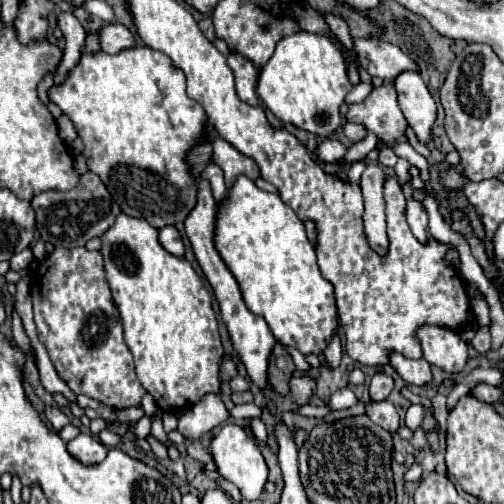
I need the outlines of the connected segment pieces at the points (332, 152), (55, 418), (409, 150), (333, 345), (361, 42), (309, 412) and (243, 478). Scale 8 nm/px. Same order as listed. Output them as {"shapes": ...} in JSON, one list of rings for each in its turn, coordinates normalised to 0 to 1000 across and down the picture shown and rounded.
{"shapes":[[[[645,278],[633,298],[629,298],[629,317],[633,321],[661,321],[661,317],[673,317],[677,310],[685,310],[688,294],[669,282],[669,278]]],[[[93,806],[89,810],[89,825],[93,825],[93,833],[105,841],[105,849],[117,857],[121,849],[129,849],[133,841],[141,841],[141,833],[137,833],[137,825],[117,810],[117,806]]],[[[792,278],[788,286],[780,286],[780,298],[784,298],[788,310],[812,317],[812,325],[819,325],[819,329],[827,329],[835,337],[835,349],[839,349],[839,357],[847,365],[847,377],[855,377],[855,369],[851,369],[851,341],[847,341],[851,321],[843,317],[843,310],[835,310],[808,278]]],[[[669,663],[661,667],[661,675],[653,679],[653,687],[641,702],[645,702],[645,714],[649,714],[653,730],[669,730],[677,722],[677,679],[673,679]]],[[[700,75],[700,99],[712,111],[716,135],[728,139],[736,151],[752,151],[760,159],[776,159],[800,139],[827,139],[823,123],[804,103],[796,103],[796,95],[788,95],[784,87],[772,87],[756,75]]],[[[607,802],[607,804],[593,806],[589,812],[589,817],[595,823],[601,823],[607,827],[623,827],[629,831],[641,831],[657,815],[659,812],[651,804],[633,808],[633,806],[619,806],[619,804]]],[[[446,841],[419,873],[419,885],[415,885],[415,897],[435,929],[435,940],[462,956],[474,972],[478,972],[478,984],[486,992],[510,992],[518,980],[522,980],[522,968],[526,968],[526,956],[530,956],[530,944],[534,944],[534,929],[526,921],[526,909],[518,901],[518,893],[506,885],[502,869],[486,861],[486,853],[470,841]]]]}

